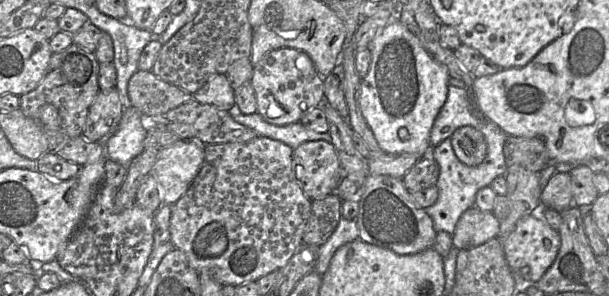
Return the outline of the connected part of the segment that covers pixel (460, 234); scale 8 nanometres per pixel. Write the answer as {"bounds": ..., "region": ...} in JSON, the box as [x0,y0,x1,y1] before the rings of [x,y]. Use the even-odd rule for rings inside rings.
{"bounds":[452,206,500,250],"region":[[[476,206],[467,209],[458,219],[452,234],[453,247],[458,250],[476,247],[499,235],[500,221],[492,212],[482,212]]]}

